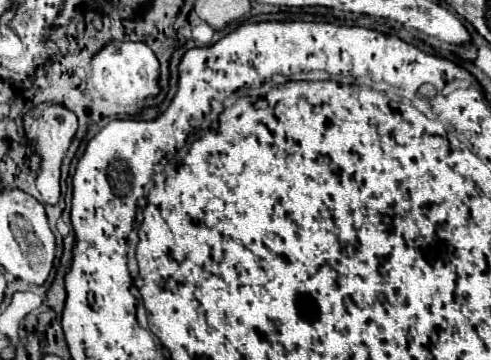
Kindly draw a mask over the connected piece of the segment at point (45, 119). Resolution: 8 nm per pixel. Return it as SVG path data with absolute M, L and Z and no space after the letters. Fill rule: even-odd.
M44 103L40 107L30 109L30 113L24 115L24 129L26 129L26 137L28 141L38 149L40 157L42 157L42 165L40 165L40 175L36 179L36 187L40 191L40 195L44 197L46 205L56 205L60 199L60 165L62 159L76 135L78 129L78 119L72 111L68 111L64 105L54 105L54 103Z

